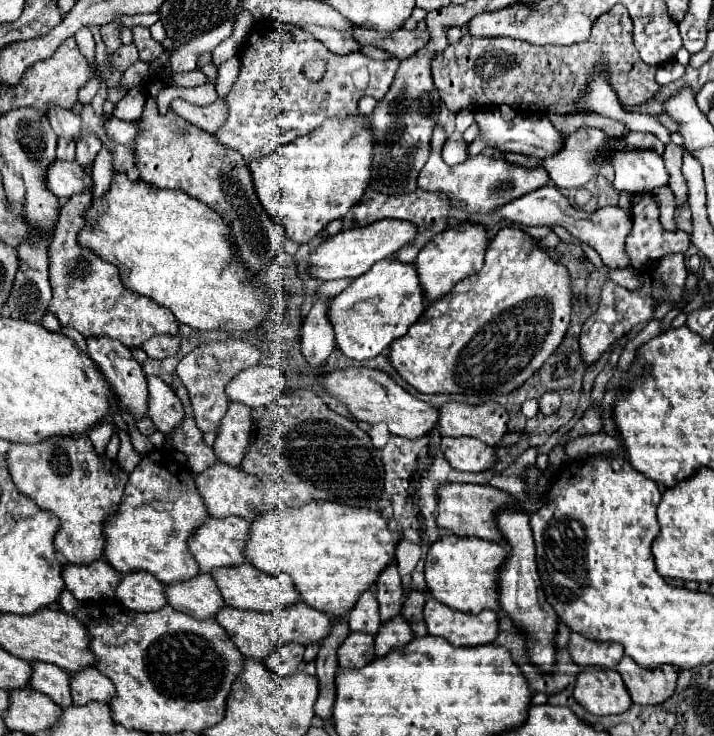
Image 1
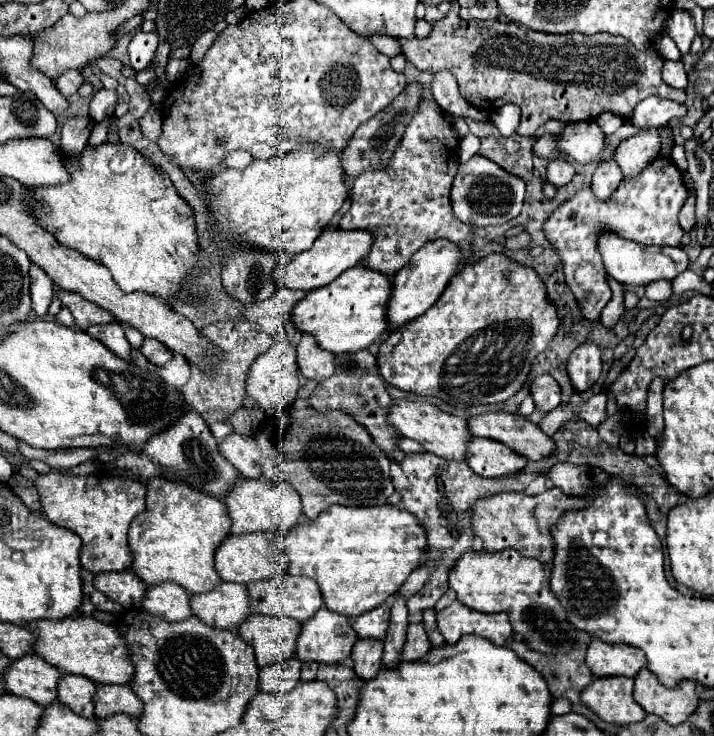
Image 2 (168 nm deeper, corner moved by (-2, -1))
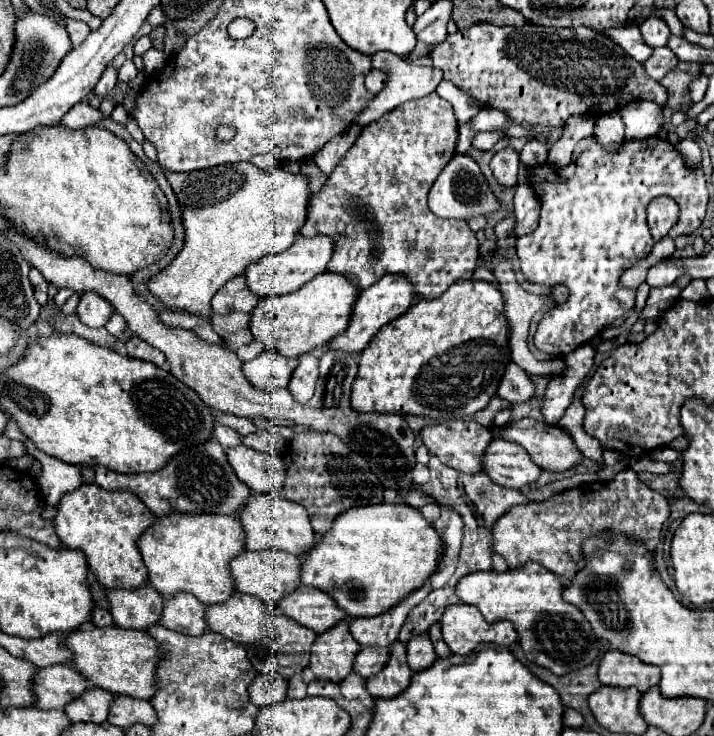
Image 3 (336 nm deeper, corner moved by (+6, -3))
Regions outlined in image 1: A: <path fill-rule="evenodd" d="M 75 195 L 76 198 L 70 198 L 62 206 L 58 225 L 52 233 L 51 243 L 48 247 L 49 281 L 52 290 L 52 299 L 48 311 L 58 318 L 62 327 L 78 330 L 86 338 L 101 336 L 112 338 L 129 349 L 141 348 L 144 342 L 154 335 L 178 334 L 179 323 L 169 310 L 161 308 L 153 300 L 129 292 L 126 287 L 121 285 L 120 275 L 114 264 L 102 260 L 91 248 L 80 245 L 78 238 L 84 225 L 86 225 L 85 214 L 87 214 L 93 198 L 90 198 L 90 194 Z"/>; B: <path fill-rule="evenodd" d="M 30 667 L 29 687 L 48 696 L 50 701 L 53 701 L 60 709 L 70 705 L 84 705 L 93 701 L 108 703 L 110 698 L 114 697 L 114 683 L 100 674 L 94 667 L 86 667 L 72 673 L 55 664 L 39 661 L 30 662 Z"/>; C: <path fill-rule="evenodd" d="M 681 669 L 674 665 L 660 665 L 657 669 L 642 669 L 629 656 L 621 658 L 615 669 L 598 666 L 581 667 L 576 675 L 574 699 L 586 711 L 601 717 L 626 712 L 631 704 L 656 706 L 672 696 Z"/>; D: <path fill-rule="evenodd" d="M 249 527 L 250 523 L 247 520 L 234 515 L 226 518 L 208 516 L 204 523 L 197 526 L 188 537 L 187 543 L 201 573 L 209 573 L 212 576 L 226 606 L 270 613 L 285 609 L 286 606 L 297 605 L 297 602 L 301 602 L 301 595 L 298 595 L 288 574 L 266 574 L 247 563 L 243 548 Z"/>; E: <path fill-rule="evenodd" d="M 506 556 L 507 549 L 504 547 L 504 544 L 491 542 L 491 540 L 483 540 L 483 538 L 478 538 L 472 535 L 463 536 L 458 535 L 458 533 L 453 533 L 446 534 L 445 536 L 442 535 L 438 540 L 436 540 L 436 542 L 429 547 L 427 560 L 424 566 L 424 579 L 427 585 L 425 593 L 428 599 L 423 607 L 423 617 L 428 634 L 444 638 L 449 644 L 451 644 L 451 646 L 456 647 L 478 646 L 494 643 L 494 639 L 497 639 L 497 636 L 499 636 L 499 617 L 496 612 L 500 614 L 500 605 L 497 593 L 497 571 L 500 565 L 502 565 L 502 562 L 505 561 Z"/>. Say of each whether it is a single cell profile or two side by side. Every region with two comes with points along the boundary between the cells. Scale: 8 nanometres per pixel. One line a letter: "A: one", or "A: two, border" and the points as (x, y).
A: one
B: two, border (71, 673), (69, 675), (69, 693), (73, 704)
C: two, border (614, 669), (620, 674), (629, 698), (633, 703)
D: two, border (246, 563), (214, 568), (209, 573)
E: two, border (428, 598), (430, 596), (452, 609), (463, 612), (478, 613), (484, 608), (495, 612)

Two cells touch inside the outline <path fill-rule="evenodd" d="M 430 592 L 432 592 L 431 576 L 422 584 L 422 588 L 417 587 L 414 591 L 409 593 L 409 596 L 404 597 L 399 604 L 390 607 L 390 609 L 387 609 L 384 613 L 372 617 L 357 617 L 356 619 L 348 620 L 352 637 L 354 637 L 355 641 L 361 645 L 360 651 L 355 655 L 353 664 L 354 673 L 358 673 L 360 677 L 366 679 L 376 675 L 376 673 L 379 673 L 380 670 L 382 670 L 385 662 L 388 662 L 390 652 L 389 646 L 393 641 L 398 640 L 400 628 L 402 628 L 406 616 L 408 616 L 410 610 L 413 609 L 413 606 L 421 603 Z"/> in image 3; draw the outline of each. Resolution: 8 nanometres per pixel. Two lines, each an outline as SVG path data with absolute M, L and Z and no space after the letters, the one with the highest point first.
M431 576L422 584L422 588L417 587L399 604L390 607L384 613L348 620L352 637L361 647L389 647L393 641L398 640L400 628L410 610L413 609L413 606L421 603L430 592L432 592Z
M380 646L361 647L356 653L353 671L358 673L364 679L376 675L384 667L385 662L388 662L390 648Z

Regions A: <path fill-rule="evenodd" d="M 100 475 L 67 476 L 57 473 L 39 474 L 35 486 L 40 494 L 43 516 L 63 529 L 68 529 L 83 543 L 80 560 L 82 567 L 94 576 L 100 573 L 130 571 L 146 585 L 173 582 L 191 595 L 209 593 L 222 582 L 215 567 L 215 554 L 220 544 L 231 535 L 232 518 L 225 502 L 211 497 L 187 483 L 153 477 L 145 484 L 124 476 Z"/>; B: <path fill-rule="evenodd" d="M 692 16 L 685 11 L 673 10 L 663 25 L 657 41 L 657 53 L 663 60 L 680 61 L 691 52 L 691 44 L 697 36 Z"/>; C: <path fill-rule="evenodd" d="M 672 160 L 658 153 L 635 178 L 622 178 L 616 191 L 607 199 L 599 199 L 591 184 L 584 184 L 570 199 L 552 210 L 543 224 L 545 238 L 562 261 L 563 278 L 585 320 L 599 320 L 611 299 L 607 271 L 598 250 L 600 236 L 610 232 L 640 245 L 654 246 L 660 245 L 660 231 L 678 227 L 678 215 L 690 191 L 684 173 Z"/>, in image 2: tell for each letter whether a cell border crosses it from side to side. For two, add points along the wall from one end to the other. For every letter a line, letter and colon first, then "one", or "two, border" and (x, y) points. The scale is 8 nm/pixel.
A: two, border (145, 484), (146, 504), (131, 520), (127, 533), (132, 555), (131, 569)
B: two, border (662, 33), (677, 46), (682, 56)
C: one

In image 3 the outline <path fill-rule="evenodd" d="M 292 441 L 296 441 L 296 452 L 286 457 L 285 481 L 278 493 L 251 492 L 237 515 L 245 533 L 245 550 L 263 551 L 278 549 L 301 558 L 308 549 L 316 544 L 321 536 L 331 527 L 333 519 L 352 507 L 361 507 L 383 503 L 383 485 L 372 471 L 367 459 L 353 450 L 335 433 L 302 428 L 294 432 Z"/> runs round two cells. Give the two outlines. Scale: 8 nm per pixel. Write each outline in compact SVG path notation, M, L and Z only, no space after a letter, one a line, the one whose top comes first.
M302 428L294 432L292 441L296 441L296 452L285 459L285 481L279 493L306 509L317 536L326 532L333 519L347 509L383 503L384 488L371 465L338 435Z
M251 492L237 516L245 533L245 550L263 551L273 548L301 558L316 544L317 535L312 530L306 509L300 503L284 499L279 492Z

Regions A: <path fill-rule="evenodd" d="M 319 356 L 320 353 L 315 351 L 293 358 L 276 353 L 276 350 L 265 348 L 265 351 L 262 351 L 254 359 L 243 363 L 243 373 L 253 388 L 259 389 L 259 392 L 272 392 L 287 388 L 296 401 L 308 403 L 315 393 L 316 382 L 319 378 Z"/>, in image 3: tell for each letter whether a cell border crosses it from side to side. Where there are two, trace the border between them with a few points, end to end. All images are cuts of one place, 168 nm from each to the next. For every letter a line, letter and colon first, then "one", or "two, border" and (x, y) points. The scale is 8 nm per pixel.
A: two, border (297, 358), (291, 373), (287, 387)

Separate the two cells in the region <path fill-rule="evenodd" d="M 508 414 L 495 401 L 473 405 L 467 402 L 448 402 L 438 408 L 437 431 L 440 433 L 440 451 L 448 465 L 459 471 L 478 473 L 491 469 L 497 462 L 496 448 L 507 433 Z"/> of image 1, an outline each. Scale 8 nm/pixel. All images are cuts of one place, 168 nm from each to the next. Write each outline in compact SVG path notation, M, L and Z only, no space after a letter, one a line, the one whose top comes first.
M495 401L473 405L448 402L438 408L437 431L440 437L472 437L497 448L507 433L508 414Z
M441 437L440 451L448 465L459 471L483 472L491 469L497 462L496 448L478 438Z

